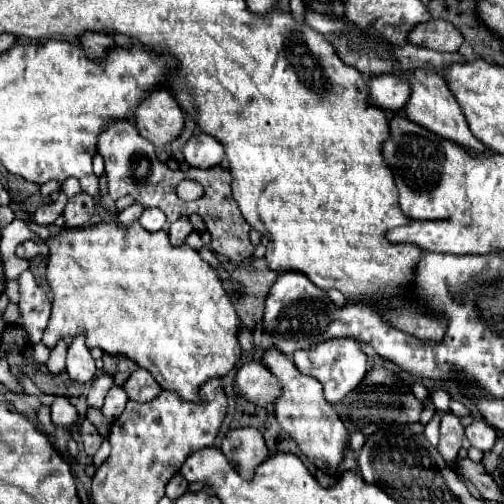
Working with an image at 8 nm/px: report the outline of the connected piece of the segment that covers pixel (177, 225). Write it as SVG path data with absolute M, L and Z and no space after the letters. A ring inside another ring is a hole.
M181 217L177 219L175 223L169 225L169 239L171 239L171 245L183 245L185 243L185 237L193 231L191 227L191 221L187 217Z

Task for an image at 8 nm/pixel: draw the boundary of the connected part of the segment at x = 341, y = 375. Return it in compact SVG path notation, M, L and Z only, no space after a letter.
M349 337L329 339L329 341L315 345L313 349L295 351L293 363L297 365L299 371L315 377L323 385L323 393L329 403L341 403L341 399L345 399L345 395L349 395L351 391L355 391L361 385L361 379L365 379L365 375L369 371L369 359L363 353L361 343L355 339L349 339Z

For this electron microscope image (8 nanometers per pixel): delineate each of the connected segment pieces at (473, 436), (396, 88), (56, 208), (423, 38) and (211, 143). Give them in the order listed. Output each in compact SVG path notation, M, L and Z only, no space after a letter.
M473 421L465 429L465 435L467 435L471 447L477 447L481 451L489 451L495 445L495 439L497 439L495 429L489 427L485 421Z
M393 73L373 75L369 81L369 103L383 111L401 111L409 99L409 87Z
M63 191L59 192L59 199L57 201L53 201L53 203L47 203L47 205L41 205L37 211L35 211L35 215L33 215L33 219L35 219L35 223L39 223L39 225L47 225L47 223L53 223L61 213L63 213L63 209L65 209L65 205L68 202L68 197L65 197L65 193Z
M431 19L429 23L421 23L409 31L409 43L439 53L453 53L463 43L463 37L451 23Z
M199 133L195 137L191 137L185 145L183 145L183 157L191 167L201 167L201 169L209 169L215 167L223 161L225 151L221 147L221 143L217 139L213 139L207 133Z

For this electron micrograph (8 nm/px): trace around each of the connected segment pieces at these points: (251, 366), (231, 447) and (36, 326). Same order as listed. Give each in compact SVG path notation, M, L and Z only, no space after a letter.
M259 361L243 363L241 369L235 375L235 387L239 395L259 407L265 407L275 401L279 395L279 383L267 371L267 367L261 367Z
M253 427L233 429L221 439L221 451L239 463L243 477L251 477L255 467L269 457L269 449L263 441L263 435Z
M28 269L18 279L19 281L19 309L21 309L21 325L29 333L31 343L39 343L41 335L47 327L51 301L47 299L45 291L41 291L35 283L35 278Z

